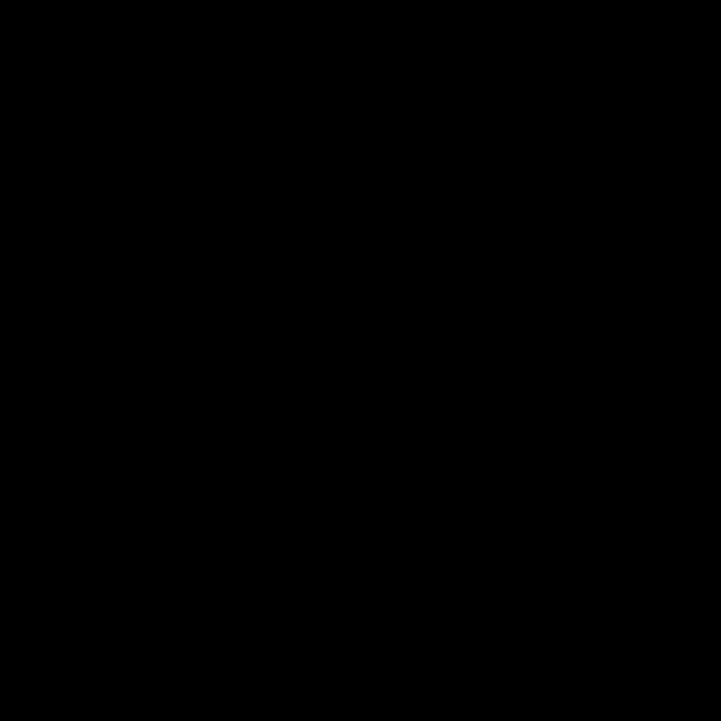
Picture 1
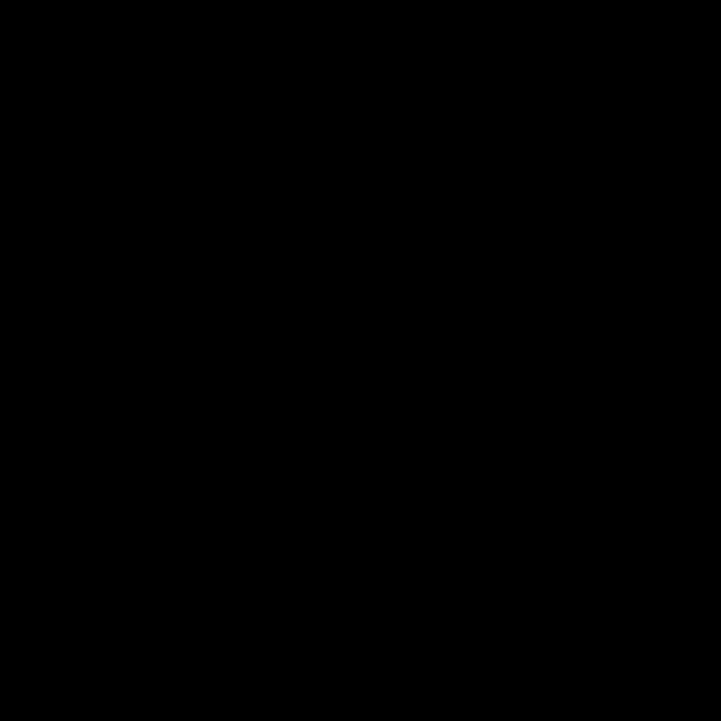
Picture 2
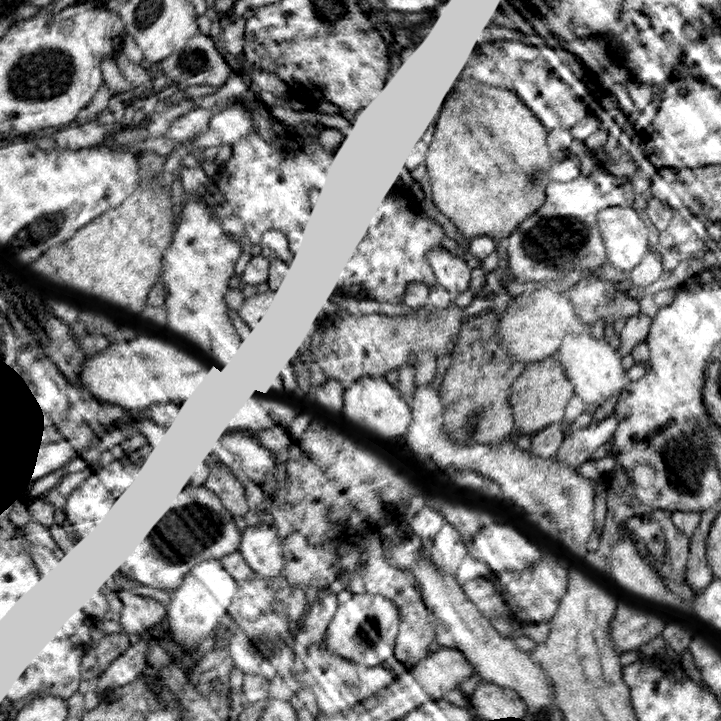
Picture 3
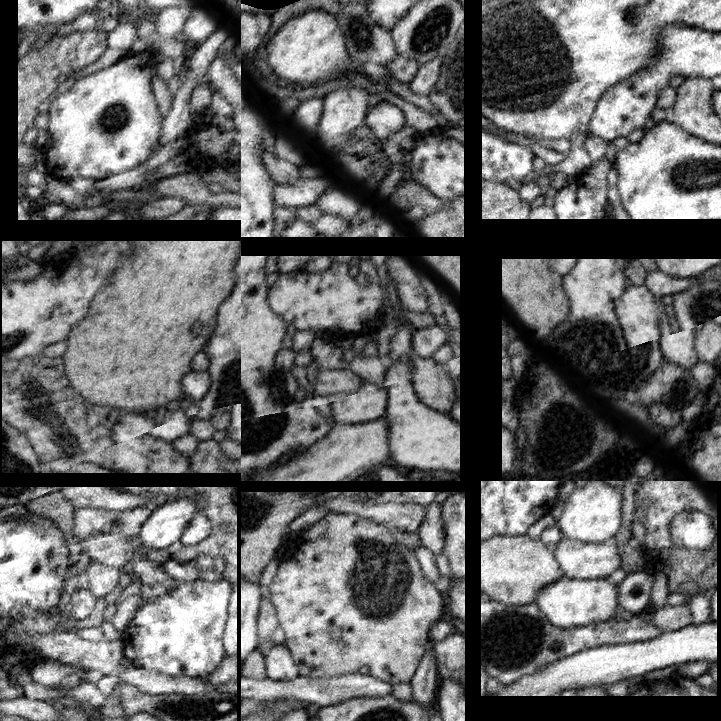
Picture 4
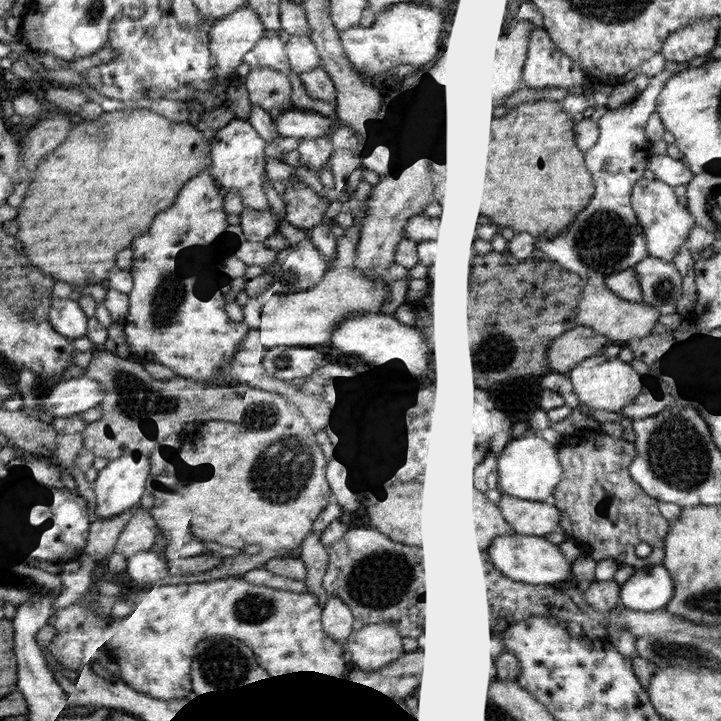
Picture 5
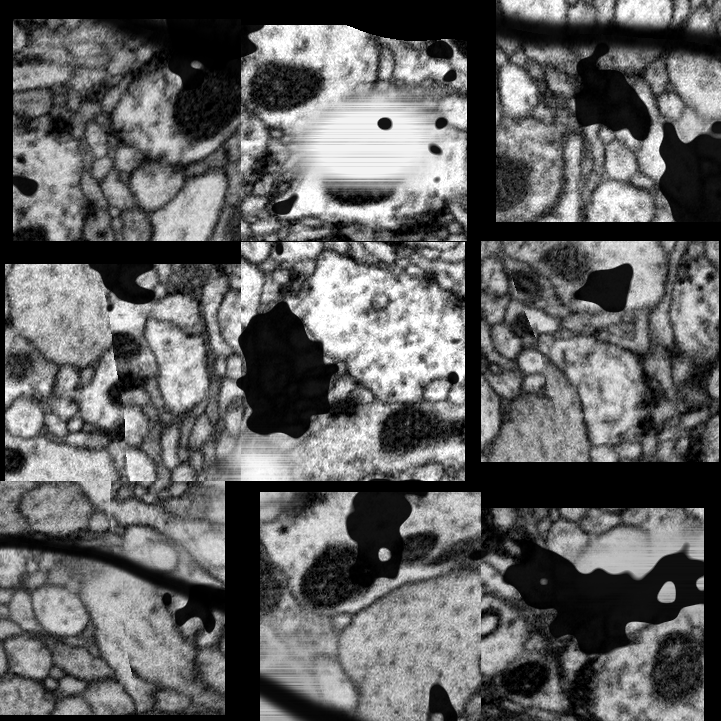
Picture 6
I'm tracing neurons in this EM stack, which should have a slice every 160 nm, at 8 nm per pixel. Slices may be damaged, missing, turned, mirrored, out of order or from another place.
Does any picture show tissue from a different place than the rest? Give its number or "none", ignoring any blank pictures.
none

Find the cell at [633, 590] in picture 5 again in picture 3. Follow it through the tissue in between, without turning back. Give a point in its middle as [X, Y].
[718, 607]

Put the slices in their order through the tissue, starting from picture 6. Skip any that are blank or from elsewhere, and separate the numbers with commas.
6, 3, 4, 5

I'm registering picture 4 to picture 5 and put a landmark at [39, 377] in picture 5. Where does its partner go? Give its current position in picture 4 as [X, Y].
[150, 500]

